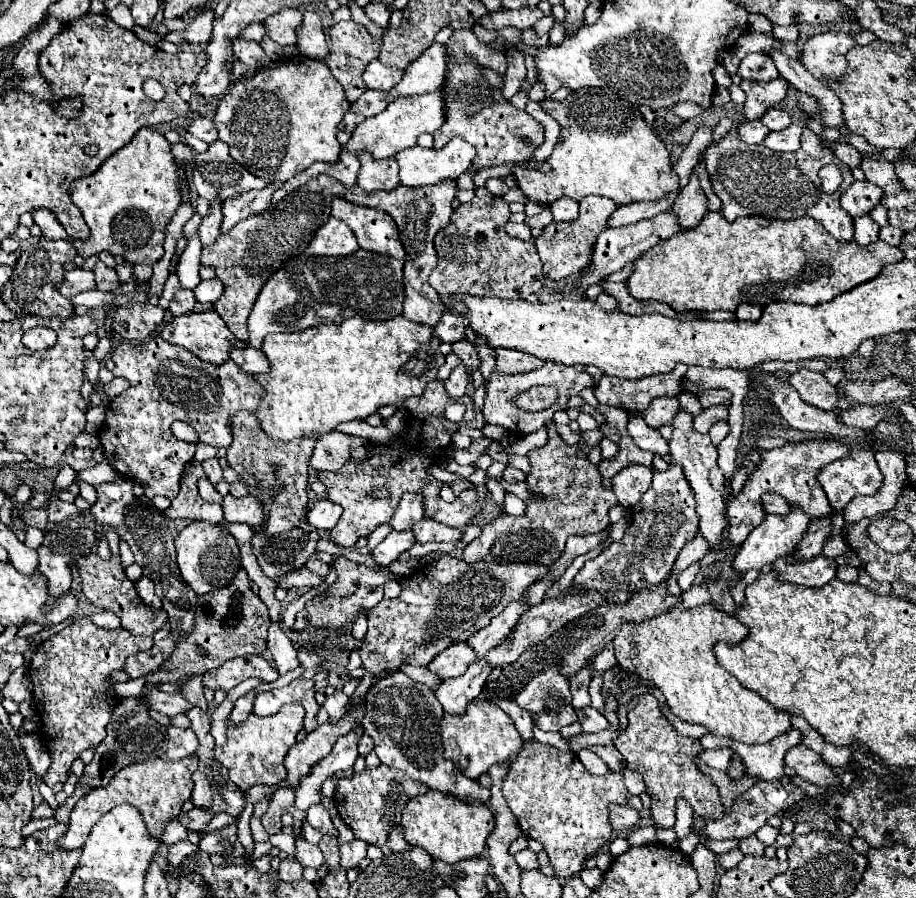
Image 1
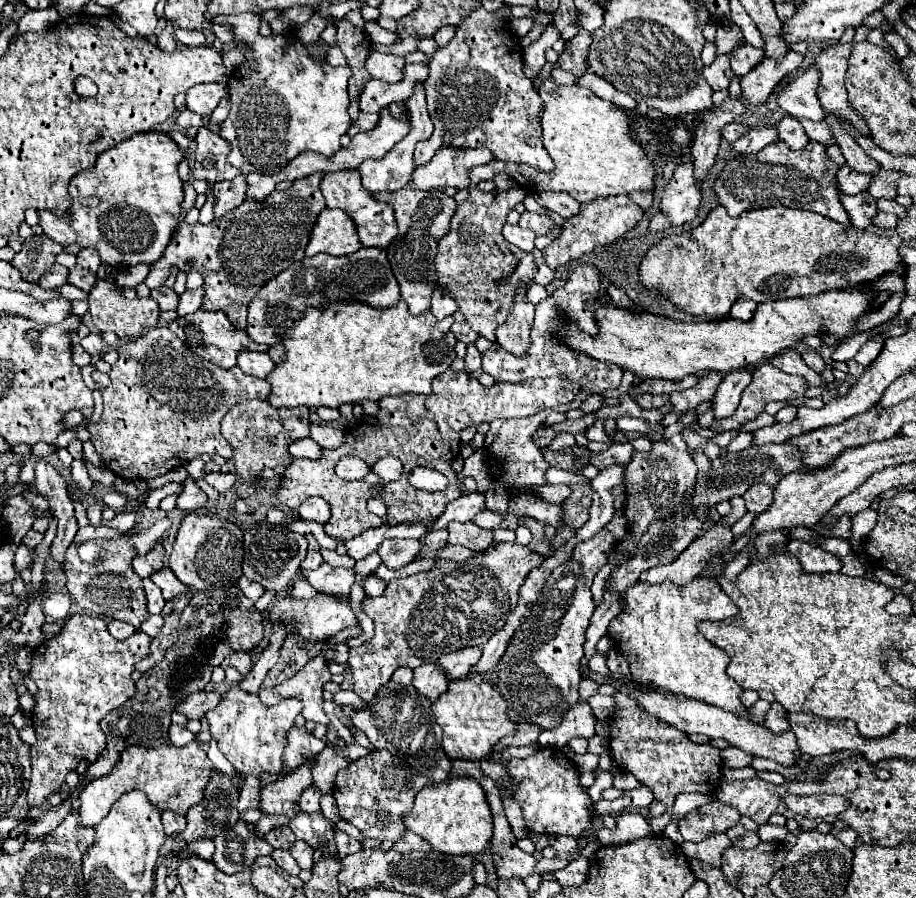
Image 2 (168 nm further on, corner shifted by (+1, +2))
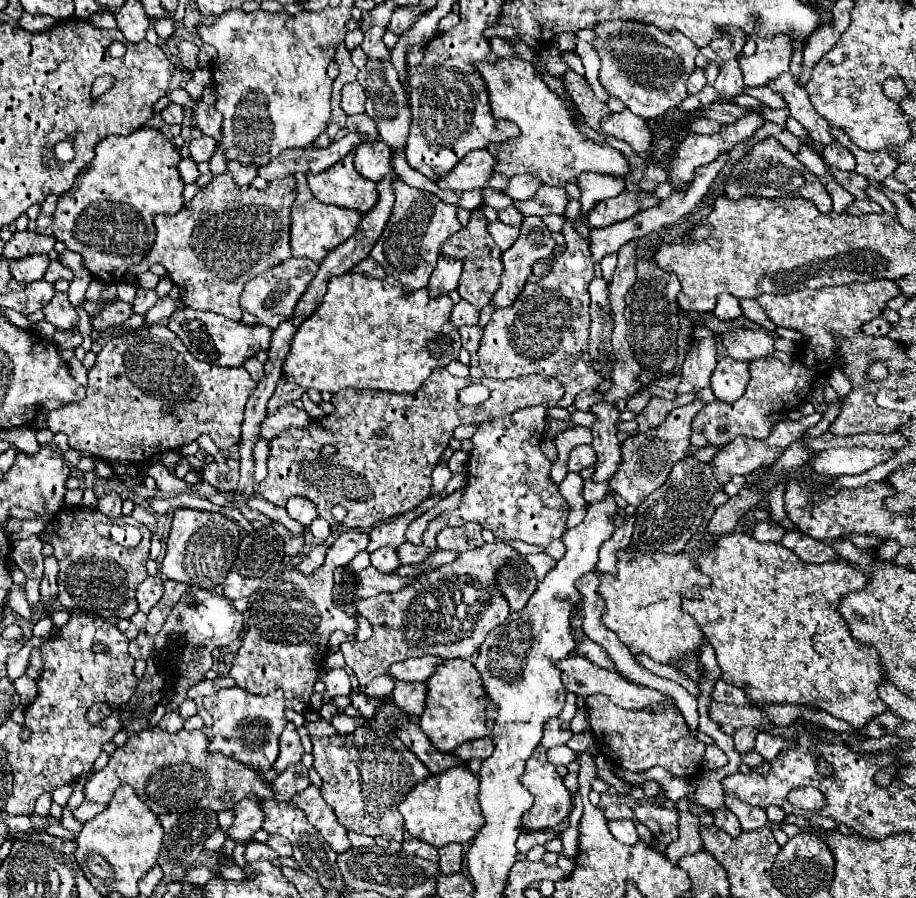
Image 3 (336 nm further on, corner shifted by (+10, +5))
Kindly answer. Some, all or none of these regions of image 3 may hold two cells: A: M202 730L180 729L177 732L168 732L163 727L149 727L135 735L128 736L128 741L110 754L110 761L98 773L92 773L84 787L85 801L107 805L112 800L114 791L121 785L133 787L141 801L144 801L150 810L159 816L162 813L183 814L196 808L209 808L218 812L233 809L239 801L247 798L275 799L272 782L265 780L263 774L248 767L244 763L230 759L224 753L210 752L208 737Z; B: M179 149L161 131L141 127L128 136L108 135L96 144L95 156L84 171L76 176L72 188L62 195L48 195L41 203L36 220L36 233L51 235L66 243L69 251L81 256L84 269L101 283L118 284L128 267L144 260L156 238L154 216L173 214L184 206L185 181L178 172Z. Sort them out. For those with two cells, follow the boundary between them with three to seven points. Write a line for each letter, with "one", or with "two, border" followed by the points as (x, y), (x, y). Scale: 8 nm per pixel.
A: one
B: one

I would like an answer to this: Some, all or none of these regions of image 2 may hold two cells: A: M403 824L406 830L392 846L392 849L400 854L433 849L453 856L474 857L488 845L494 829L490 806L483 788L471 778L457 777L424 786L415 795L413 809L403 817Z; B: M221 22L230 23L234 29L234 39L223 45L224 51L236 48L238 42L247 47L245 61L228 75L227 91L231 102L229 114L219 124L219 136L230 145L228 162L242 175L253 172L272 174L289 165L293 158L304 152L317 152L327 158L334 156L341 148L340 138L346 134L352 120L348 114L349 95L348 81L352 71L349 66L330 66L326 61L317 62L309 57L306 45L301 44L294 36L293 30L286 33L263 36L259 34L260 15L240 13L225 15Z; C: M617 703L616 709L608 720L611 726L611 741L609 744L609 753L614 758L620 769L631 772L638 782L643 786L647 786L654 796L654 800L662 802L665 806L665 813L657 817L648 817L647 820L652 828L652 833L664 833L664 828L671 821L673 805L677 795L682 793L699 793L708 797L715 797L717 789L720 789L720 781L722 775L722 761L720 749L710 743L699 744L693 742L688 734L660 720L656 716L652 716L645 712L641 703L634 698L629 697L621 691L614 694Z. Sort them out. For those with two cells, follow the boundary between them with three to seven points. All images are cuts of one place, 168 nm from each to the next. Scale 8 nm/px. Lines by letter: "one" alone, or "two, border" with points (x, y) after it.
A: two, border (406, 829), (422, 837), (432, 848)
B: one
C: one

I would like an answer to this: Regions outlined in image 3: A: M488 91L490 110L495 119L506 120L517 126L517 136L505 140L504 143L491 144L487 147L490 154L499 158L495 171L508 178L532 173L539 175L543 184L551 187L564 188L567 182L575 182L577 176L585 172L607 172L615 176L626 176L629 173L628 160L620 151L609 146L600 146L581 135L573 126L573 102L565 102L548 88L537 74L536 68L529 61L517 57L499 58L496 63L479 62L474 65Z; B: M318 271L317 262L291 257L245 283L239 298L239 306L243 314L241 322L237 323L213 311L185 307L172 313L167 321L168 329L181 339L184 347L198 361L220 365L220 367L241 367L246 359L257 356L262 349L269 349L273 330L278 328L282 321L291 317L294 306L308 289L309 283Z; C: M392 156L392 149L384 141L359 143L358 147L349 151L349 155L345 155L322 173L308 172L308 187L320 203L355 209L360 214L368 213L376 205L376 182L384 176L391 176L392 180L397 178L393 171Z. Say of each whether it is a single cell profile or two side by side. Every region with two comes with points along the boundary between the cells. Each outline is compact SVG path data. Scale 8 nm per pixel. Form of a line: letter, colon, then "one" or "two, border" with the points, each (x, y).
A: one
B: two, border (240, 322), (246, 324), (266, 324), (272, 330)
C: two, border (355, 149), (352, 159), (353, 166), (363, 176), (375, 182)

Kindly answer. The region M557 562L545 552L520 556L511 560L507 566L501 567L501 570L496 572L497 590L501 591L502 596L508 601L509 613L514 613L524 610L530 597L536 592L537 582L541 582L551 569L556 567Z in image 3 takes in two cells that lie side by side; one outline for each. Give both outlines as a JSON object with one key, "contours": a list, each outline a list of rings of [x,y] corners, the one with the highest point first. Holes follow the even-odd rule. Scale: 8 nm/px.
{"contours":[[[[538,552],[525,556],[526,562],[535,571],[537,582],[541,582],[551,569],[556,567],[557,562],[545,552]]],[[[525,556],[511,560],[496,572],[497,590],[508,601],[509,613],[524,610],[530,597],[537,589],[535,571],[526,562]]]]}

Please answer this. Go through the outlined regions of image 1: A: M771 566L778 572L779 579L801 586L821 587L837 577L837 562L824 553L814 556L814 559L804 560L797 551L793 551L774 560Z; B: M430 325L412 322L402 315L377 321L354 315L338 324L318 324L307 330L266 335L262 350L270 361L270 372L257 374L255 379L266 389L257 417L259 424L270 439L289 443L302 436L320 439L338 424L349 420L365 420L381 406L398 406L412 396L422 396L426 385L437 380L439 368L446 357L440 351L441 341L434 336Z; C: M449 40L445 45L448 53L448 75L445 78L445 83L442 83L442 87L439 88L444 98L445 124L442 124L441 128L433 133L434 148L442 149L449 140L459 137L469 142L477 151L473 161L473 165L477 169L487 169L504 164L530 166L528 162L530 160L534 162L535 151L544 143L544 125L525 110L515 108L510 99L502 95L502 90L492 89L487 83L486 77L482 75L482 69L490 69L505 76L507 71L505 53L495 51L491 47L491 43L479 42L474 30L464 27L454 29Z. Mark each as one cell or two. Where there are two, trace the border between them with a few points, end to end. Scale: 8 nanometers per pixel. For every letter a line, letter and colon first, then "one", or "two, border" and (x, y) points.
A: one
B: one
C: one

